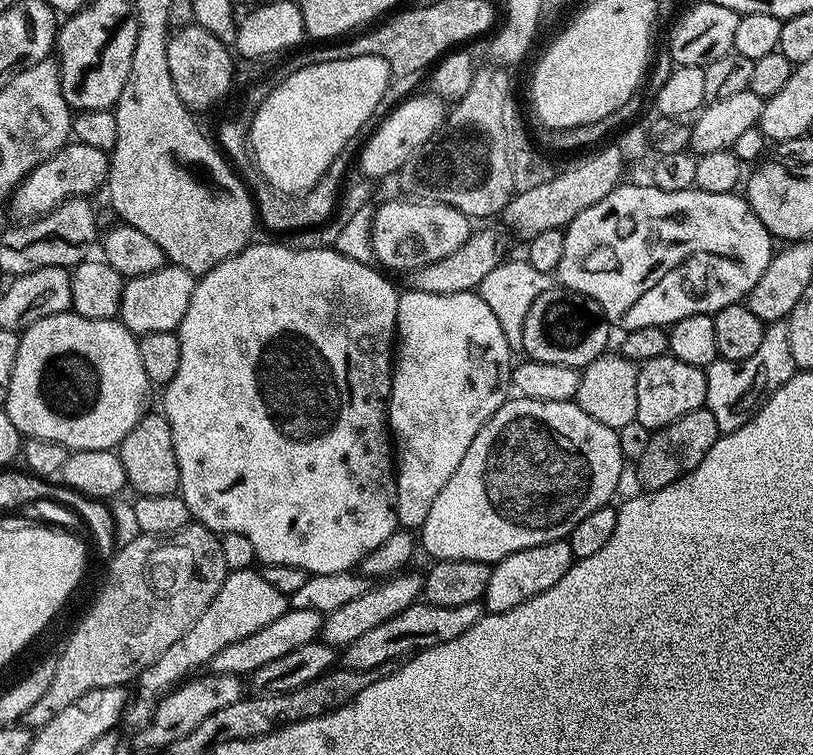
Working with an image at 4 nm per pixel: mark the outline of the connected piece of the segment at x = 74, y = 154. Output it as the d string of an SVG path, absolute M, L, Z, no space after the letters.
M69 142L58 149L46 162L39 164L29 176L24 177L17 188L12 192L10 205L12 212L20 222L36 219L52 212L62 202L71 200L73 196L91 197L105 187L108 179L109 153L98 150L94 146L86 146L79 142Z

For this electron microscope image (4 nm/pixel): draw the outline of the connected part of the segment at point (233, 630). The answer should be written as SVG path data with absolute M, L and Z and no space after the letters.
M238 568L229 571L224 577L218 594L206 606L206 610L186 630L186 634L174 646L170 646L148 667L140 673L138 685L140 689L134 692L130 703L124 709L123 723L129 724L132 730L146 727L152 720L152 712L161 696L171 692L177 684L189 679L203 666L211 665L214 654L222 650L230 642L238 642L238 638L246 638L246 634L254 634L254 630L262 630L274 618L278 618L289 609L289 597L282 595L259 571L252 568Z

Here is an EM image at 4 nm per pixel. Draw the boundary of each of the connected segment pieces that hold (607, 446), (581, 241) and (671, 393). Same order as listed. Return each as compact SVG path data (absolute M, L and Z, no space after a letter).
M509 398L505 400L504 405L480 427L474 442L470 442L462 462L458 462L458 470L454 470L454 474L450 474L450 482L446 482L446 486L442 486L442 490L438 490L438 498L434 498L434 506L430 506L430 514L426 514L424 527L419 529L418 532L418 540L423 551L425 548L432 555L431 559L433 561L473 560L474 562L486 562L494 565L508 555L526 550L530 546L538 546L551 540L567 538L574 530L574 526L578 526L578 522L582 522L582 518L586 518L586 514L605 507L611 501L608 499L615 494L616 487L620 484L620 475L624 472L626 461L620 449L616 433L617 429L602 426L602 422L590 418L590 414L586 414L574 402L566 400L562 402L530 400L527 398Z
M621 183L620 187L614 189L602 202L582 210L578 218L574 218L566 225L564 237L566 238L566 247L562 249L562 262L558 269L559 283L572 292L580 292L583 296L588 296L594 302L598 302L600 309L604 311L604 317L609 325L620 327L620 330L629 328L641 328L642 326L671 326L677 324L682 318L702 314L707 312L715 314L720 312L726 306L743 301L758 278L766 270L766 266L772 261L774 255L774 238L762 226L762 222L752 212L752 207L748 205L747 199L743 195L727 192L726 194L706 194L689 190L686 192L667 192L644 184Z
M671 354L659 356L653 360L645 360L638 368L638 410L636 418L642 426L664 428L674 418L682 418L682 414L690 414L690 410L705 407L706 372L703 368L695 368Z

